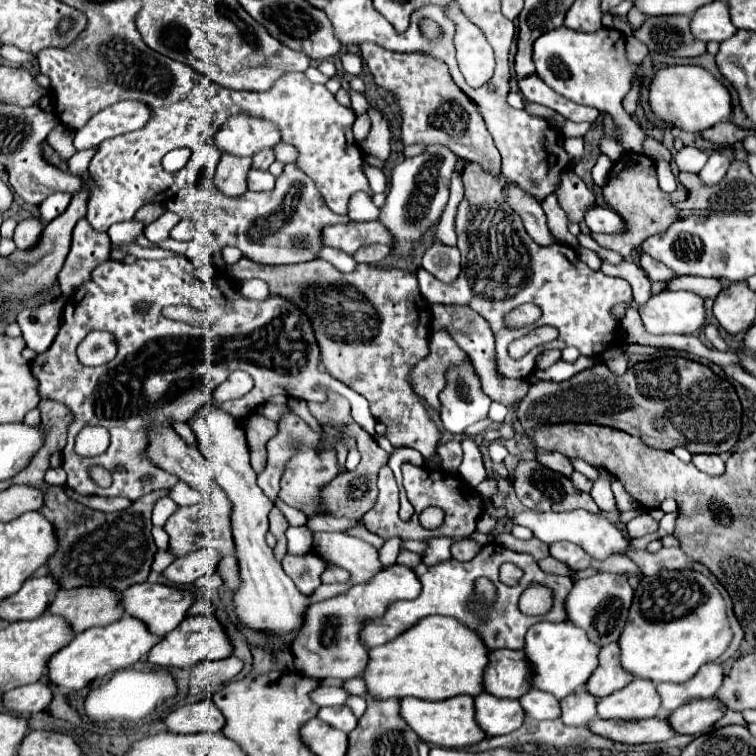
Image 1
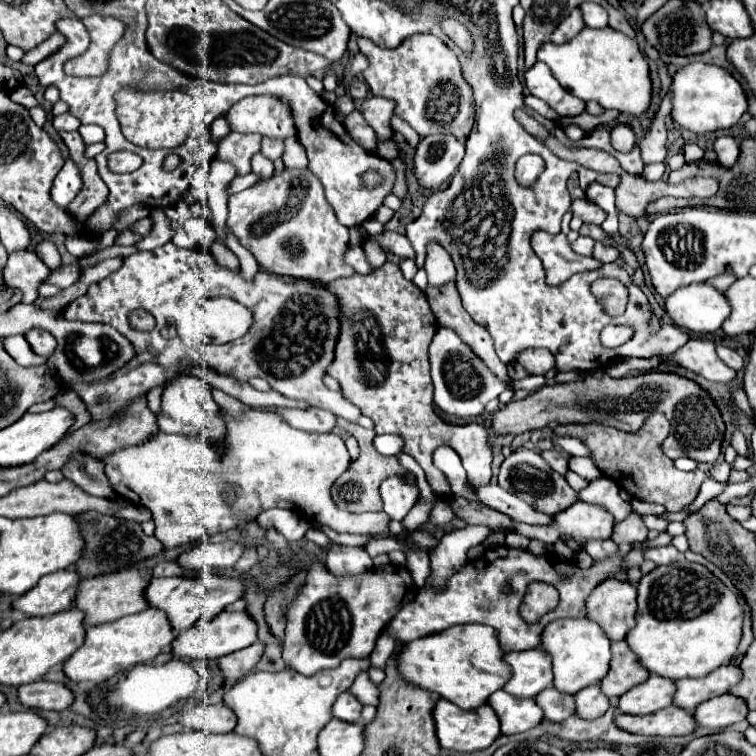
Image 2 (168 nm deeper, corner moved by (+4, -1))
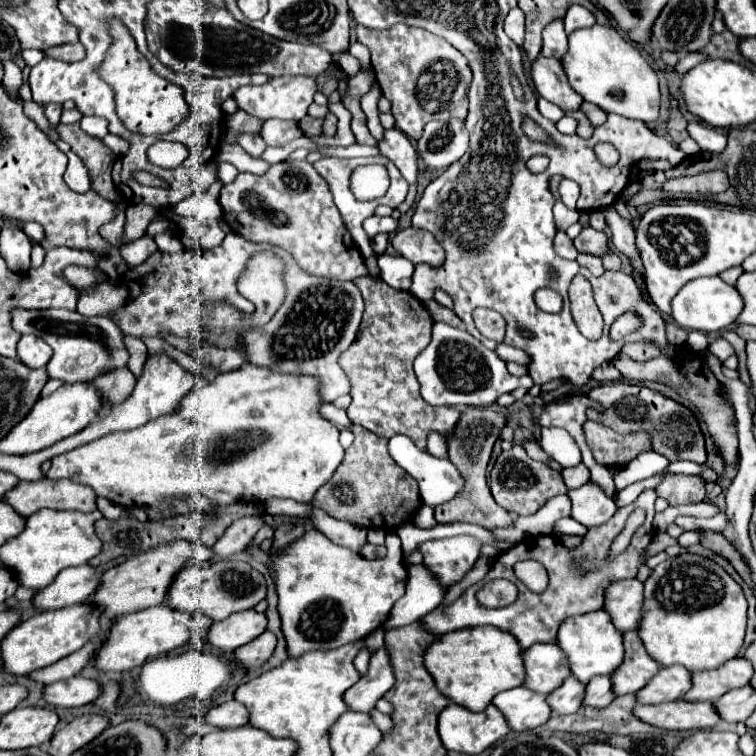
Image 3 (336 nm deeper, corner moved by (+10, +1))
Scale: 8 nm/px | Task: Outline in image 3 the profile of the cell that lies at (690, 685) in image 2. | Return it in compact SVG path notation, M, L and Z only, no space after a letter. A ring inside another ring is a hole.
M733 658L715 670L691 674L691 688L685 692L687 702L715 702L719 696L733 688L749 684L753 668L745 658Z

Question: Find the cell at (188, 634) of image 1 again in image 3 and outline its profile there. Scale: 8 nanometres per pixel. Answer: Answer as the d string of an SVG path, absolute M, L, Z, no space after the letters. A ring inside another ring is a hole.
M241 610L221 622L213 622L207 632L207 642L219 654L229 654L235 648L255 640L265 632L267 618L255 610Z

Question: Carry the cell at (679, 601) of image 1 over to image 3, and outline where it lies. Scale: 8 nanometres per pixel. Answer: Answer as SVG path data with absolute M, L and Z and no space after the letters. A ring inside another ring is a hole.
M681 552L677 558L667 558L657 568L653 568L651 576L645 580L645 594L641 606L641 620L637 634L647 650L647 654L659 662L661 666L685 666L689 672L713 670L727 660L739 654L745 638L747 624L747 600L743 596L741 586L715 562Z

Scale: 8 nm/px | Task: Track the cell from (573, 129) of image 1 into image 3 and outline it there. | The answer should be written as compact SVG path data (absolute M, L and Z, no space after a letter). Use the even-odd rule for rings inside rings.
M581 110L566 112L565 114L577 120L577 134L579 134L581 138L589 138L589 136L593 134L593 126L591 126L589 118L587 118Z

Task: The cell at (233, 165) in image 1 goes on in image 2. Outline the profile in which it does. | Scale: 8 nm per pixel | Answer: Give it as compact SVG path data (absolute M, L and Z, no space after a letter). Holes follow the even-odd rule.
M229 132L219 140L219 150L217 158L231 162L237 168L237 174L249 174L251 172L251 156L259 152L261 136L259 134L239 134L239 132Z

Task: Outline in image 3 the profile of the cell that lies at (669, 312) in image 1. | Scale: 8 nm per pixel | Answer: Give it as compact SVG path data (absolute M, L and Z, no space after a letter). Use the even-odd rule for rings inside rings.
M711 276L711 278L697 278L687 282L677 296L671 300L671 314L673 320L685 328L685 330L699 330L699 332L719 332L727 326L731 326L737 318L737 314L741 314L743 310L743 302L741 296L737 294L735 286L725 284L719 276Z

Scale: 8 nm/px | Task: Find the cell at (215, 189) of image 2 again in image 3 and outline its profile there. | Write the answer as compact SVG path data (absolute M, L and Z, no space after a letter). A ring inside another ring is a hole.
M213 160L213 164L217 168L217 180L221 184L231 184L235 180L235 176L239 174L237 168L231 166L231 164L225 164L225 162L219 162L219 160Z

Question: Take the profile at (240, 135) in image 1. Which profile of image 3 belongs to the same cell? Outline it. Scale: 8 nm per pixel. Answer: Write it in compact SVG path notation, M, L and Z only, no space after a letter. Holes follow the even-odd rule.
M279 76L279 78L271 78L271 82L263 86L243 86L233 94L233 98L239 110L259 120L279 118L279 120L299 122L301 118L307 116L307 106L311 104L315 92L317 92L317 84L309 76Z

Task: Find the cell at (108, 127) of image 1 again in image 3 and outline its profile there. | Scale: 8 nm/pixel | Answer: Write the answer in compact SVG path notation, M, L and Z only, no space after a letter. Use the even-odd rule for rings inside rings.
M85 116L79 122L81 130L93 138L103 138L107 136L107 122L103 118L93 118L93 116Z

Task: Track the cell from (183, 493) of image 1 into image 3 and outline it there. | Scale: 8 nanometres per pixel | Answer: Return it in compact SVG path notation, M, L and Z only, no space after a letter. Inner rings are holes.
M253 364L219 374L211 384L193 388L181 402L177 414L157 418L129 432L111 432L53 458L53 478L69 478L91 486L97 496L131 508L149 506L162 510L165 498L205 496L215 504L267 502L269 498L293 498L313 502L315 492L343 462L345 450L339 444L337 428L319 414L317 378L273 374Z

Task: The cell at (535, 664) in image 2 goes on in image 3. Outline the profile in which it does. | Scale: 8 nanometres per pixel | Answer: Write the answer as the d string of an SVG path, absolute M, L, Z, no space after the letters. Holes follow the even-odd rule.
M537 644L521 652L525 664L525 680L523 686L539 692L549 694L555 690L567 676L569 666L565 666L565 654L557 644Z

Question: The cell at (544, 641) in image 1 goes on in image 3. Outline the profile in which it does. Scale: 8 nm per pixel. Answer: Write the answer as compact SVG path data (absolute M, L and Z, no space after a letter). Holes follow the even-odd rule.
M595 610L589 614L565 618L557 630L557 646L565 652L571 674L581 682L589 682L593 676L609 676L623 660L623 640L617 630L613 630L609 616L603 610Z

